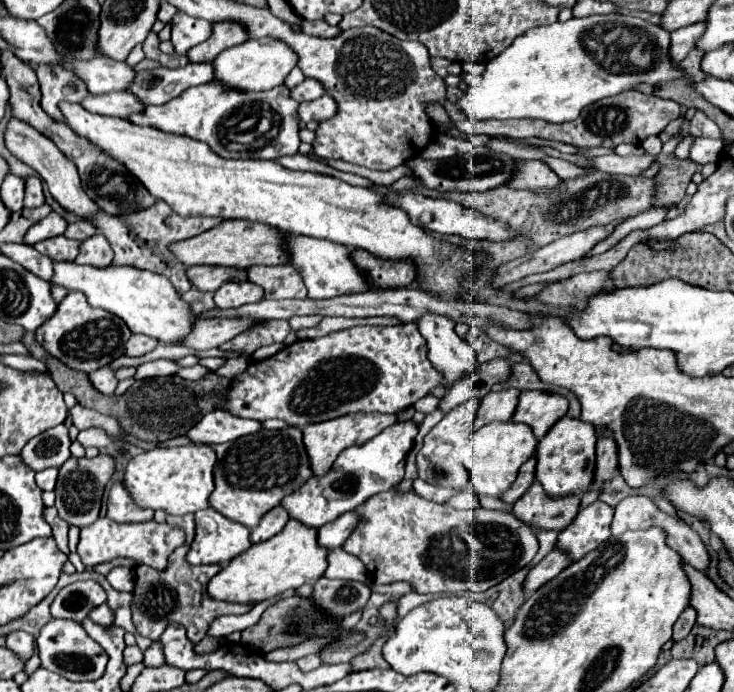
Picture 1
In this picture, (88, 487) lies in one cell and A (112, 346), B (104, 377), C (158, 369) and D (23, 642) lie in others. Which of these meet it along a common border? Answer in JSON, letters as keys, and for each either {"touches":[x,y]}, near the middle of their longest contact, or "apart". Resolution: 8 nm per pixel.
{"A":"apart","B":"apart","C":"apart","D":"apart"}

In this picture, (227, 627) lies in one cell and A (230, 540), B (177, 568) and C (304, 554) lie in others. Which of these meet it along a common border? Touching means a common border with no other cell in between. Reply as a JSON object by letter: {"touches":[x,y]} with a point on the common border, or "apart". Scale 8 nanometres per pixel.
{"A":"apart","B":{"touches":[223,615]},"C":{"touches":[262,602]}}

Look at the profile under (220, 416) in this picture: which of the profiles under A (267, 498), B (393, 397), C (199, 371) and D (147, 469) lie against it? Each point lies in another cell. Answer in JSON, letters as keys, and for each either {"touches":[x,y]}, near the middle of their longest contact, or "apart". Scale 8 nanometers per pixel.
{"A":{"touches":[236,438]},"B":{"touches":[241,416]},"C":"apart","D":{"touches":[199,443]}}

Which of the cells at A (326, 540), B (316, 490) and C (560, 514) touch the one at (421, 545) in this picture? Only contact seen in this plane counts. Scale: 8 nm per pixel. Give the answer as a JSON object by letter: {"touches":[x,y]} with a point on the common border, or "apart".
{"A":{"touches":[353,529]},"B":{"touches":[375,494]},"C":{"touches":[523,522]}}

